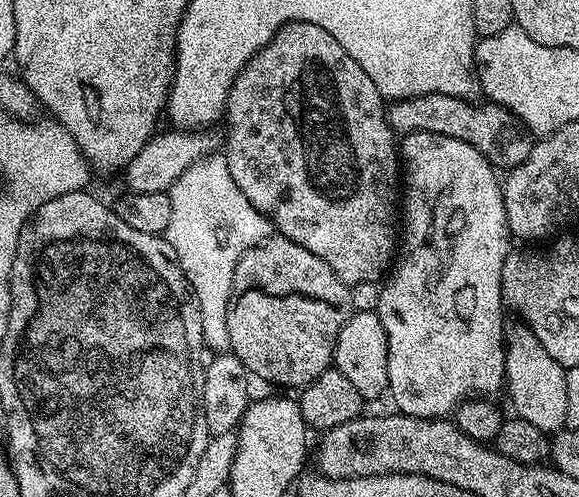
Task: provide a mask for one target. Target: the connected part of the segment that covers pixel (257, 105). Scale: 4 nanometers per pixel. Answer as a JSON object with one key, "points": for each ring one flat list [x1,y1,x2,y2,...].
{"points":[[292,20,290,23,285,24,285,26,283,26,283,28,281,28,275,36,238,71,238,77,234,79,232,86,230,87,230,92,226,95,224,121,225,120,226,136,224,132,224,155,228,162,228,174,232,174,232,182,236,182,236,186,240,186,240,194,244,194,244,198,248,198,248,202,252,206,256,206,256,210,260,210,263,214,269,216,270,222,274,225,277,235,288,238,300,246,304,246,304,250,312,250,312,254,316,254,316,258,320,258,320,262,327,264,332,270,332,274,336,274,336,278,340,278,340,282,344,282,347,286,362,282,372,283,381,281,384,273,391,267,392,257,396,252,396,217,400,212,400,148,396,143,396,133,394,129,391,128,388,119,387,101,380,94,380,90,376,90,376,82,372,82,372,78,368,78,368,74,364,74,364,70,360,70,360,62,356,62,356,58,352,58,348,54,348,50,344,50,344,46,340,46,340,42,336,42,336,38,332,38,332,34,328,34,328,30,324,30,320,26,312,26,312,22]]}

